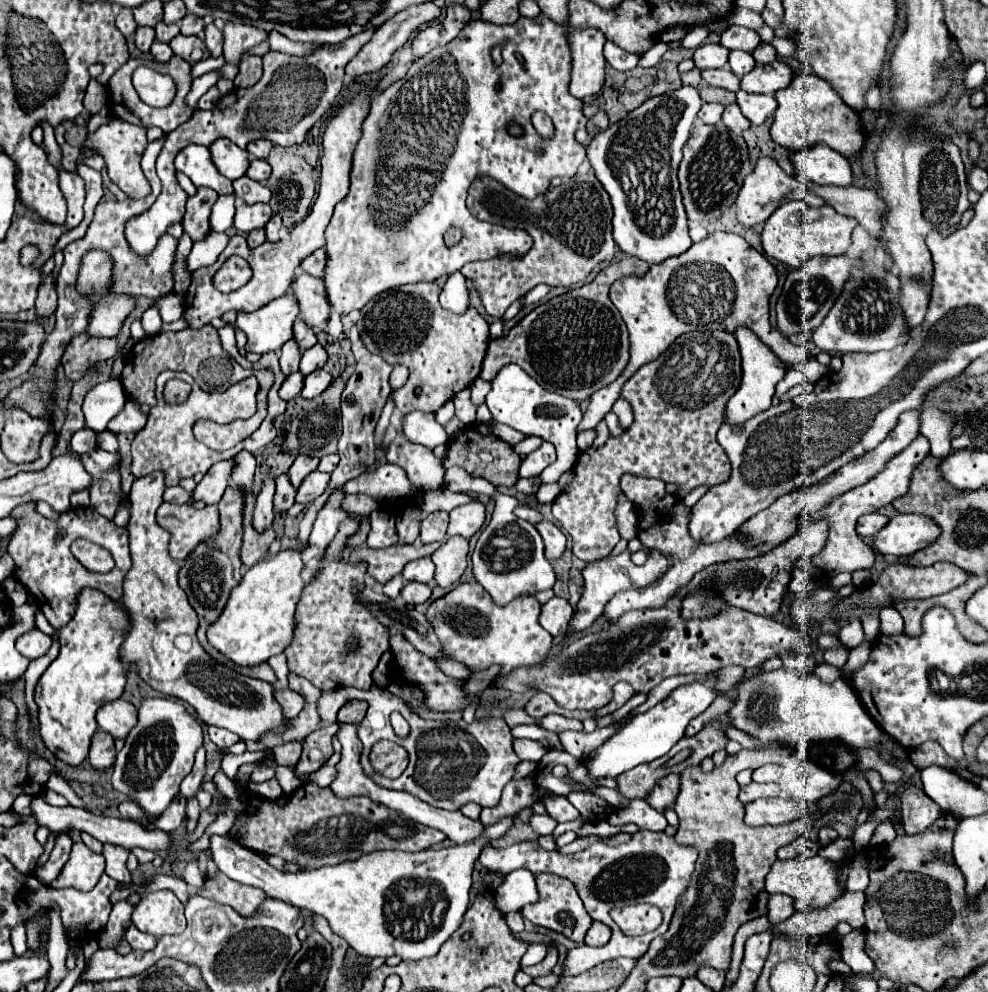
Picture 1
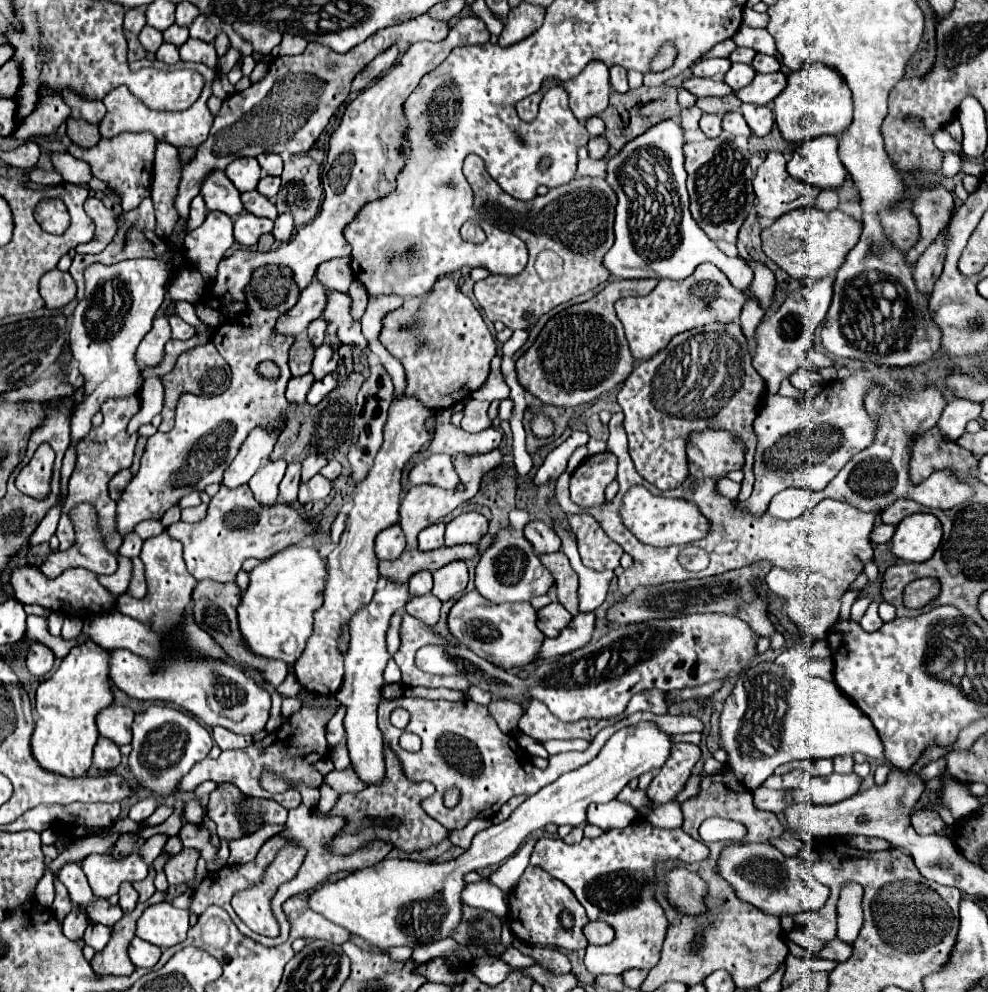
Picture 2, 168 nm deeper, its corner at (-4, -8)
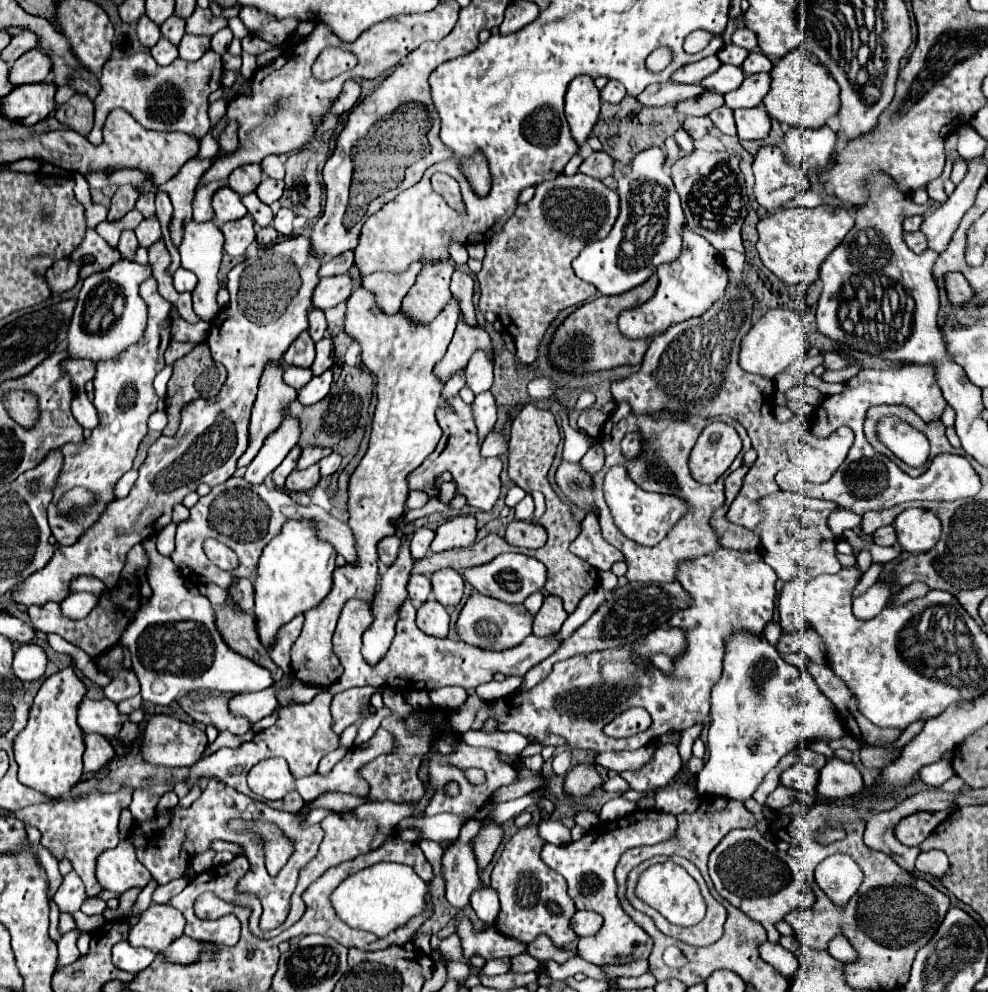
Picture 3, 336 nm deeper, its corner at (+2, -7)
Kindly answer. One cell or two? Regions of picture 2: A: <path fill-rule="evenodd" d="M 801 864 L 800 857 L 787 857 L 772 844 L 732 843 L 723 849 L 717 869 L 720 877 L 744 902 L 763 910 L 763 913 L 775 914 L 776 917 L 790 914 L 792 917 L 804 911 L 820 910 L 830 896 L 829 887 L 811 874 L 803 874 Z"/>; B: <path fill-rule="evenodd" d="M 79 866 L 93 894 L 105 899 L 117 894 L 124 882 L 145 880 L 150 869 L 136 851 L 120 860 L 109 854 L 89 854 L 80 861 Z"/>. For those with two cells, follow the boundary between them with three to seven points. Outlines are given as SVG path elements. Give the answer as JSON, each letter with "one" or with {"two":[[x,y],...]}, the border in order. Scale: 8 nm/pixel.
{"A":"one","B":"one"}

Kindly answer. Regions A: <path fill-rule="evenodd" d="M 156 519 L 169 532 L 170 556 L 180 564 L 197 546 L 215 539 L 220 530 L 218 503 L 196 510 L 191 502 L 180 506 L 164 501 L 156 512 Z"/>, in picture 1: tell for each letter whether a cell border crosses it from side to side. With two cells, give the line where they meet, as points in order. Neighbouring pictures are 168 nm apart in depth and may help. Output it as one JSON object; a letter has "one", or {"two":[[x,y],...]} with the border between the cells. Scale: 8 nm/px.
{"A":"one"}

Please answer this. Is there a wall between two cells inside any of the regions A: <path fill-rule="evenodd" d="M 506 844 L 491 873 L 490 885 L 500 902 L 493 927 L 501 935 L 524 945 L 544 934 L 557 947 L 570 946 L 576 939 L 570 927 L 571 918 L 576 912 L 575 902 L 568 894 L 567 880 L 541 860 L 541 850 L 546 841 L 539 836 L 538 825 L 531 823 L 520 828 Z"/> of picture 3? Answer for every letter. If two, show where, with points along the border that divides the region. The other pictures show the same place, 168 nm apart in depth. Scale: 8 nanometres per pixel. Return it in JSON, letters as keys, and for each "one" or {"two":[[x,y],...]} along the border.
{"A":"one"}

